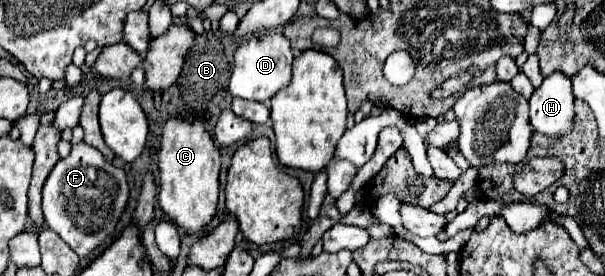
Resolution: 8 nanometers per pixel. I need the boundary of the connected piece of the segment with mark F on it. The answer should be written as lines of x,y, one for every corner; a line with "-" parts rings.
83,142
73,144
71,154
59,160
43,186
43,216
47,226
79,256
91,258
117,234
117,224
129,200
127,176
109,164
99,150

